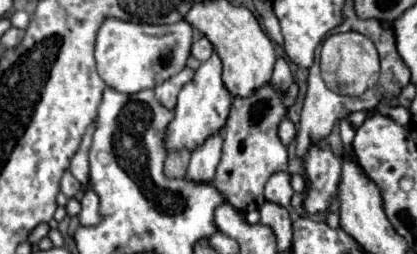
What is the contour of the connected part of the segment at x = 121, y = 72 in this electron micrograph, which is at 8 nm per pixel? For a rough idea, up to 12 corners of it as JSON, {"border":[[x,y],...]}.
{"border":[[105,18],[97,72],[123,94],[187,66],[193,26]]}

